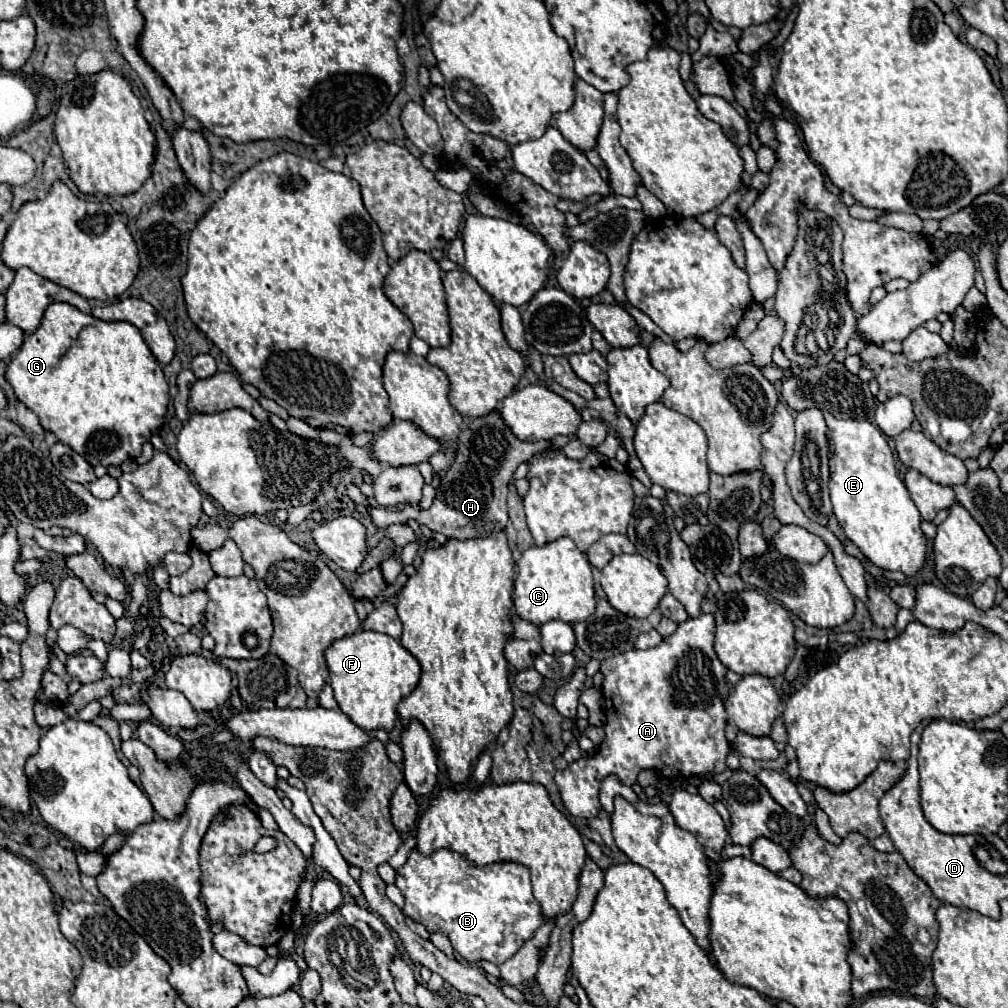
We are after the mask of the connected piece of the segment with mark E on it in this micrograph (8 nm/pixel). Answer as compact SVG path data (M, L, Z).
M822 411L830 429L830 501L848 539L876 565L908 577L924 567L926 537L904 481L898 477L892 449L884 433L870 421L836 419Z

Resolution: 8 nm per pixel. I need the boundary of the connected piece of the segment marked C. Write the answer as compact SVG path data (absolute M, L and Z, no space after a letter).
M560 537L542 547L534 545L526 549L516 563L518 573L514 579L514 609L516 613L534 625L558 619L568 625L586 621L596 609L592 565L586 553L582 553L570 537Z

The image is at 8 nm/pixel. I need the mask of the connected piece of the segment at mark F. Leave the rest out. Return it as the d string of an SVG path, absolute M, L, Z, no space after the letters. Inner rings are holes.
M364 629L334 641L330 647L326 647L324 655L330 669L330 685L334 689L334 699L338 701L338 707L348 713L348 717L352 717L356 725L368 731L392 731L398 721L396 705L418 685L422 673L416 657L408 653L396 639Z

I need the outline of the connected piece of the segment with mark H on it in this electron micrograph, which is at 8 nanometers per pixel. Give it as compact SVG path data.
M492 411L484 417L468 417L464 421L460 437L456 439L456 457L452 465L446 469L446 477L442 477L440 487L436 489L436 499L430 509L416 510L408 504L402 511L373 508L368 505L360 488L354 484L347 487L347 494L355 503L363 505L368 510L372 521L379 529L416 519L418 523L428 525L432 531L438 531L446 537L454 539L484 537L490 535L492 531L506 529L508 525L506 495L516 467L522 461L528 461L532 455L546 451L548 447L550 443L524 443L516 439L514 433L508 429L508 425L502 421L500 413Z

